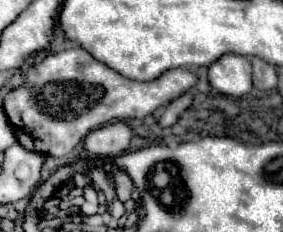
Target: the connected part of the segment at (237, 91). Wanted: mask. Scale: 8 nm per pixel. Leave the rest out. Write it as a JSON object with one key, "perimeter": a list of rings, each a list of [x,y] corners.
{"perimeter":[[[220,57],[208,67],[208,79],[214,89],[228,97],[242,97],[252,91],[252,65],[246,57]]]}

